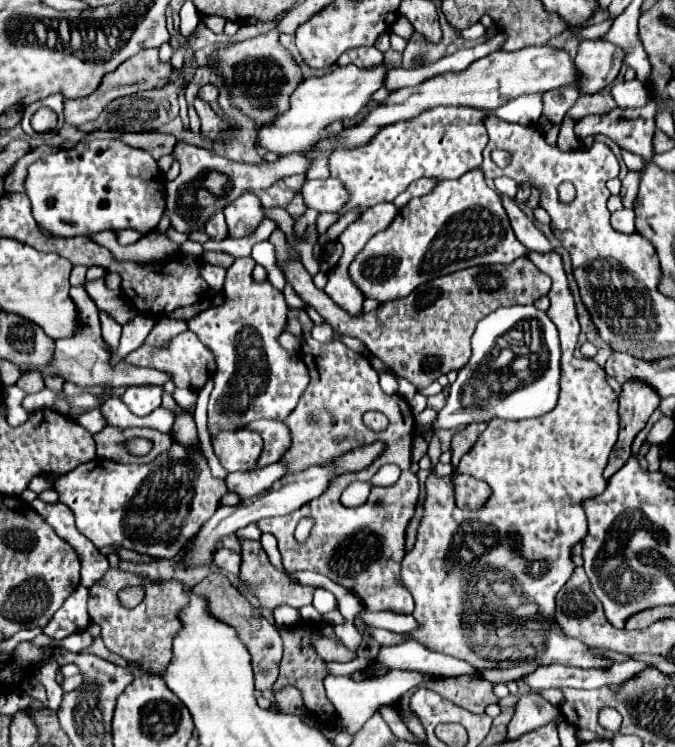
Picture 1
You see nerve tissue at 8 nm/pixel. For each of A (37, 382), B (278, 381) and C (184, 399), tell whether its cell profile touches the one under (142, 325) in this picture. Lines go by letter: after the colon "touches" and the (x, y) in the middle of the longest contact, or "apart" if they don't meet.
A: apart
B: touches (151, 330)
C: apart

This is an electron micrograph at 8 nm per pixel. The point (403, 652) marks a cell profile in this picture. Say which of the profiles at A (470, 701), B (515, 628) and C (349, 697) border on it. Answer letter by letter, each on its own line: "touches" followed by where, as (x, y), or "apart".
A: touches (456, 675)
B: touches (443, 653)
C: touches (413, 670)

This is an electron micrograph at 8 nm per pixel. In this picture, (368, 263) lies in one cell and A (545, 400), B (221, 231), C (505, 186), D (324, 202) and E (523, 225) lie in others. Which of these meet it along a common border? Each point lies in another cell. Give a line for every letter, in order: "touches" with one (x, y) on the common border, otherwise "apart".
A: apart
B: apart
C: touches (495, 190)
D: apart
E: touches (511, 225)

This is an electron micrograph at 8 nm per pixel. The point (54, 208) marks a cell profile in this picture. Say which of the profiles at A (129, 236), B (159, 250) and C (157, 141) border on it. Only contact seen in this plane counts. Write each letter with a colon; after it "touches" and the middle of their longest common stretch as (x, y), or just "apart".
A: touches (130, 228)
B: touches (101, 230)
C: touches (143, 150)

